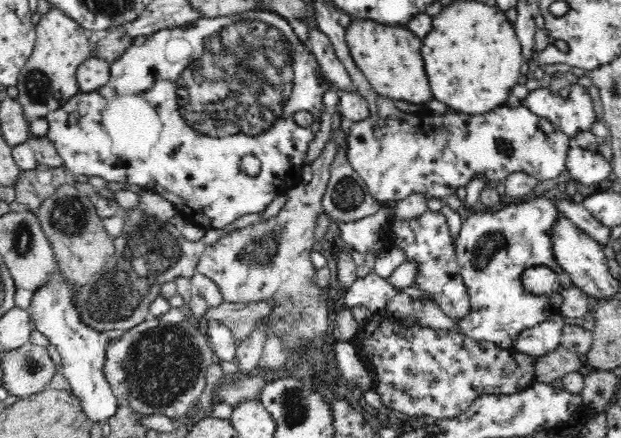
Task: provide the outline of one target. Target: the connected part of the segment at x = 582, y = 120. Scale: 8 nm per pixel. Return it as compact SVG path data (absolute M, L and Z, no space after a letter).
M578 83L573 84L567 98L551 92L549 88L536 88L523 99L513 102L511 98L507 98L501 105L527 107L537 116L549 119L551 124L557 125L573 143L577 134L585 130L591 131L591 126L599 122L588 88Z

